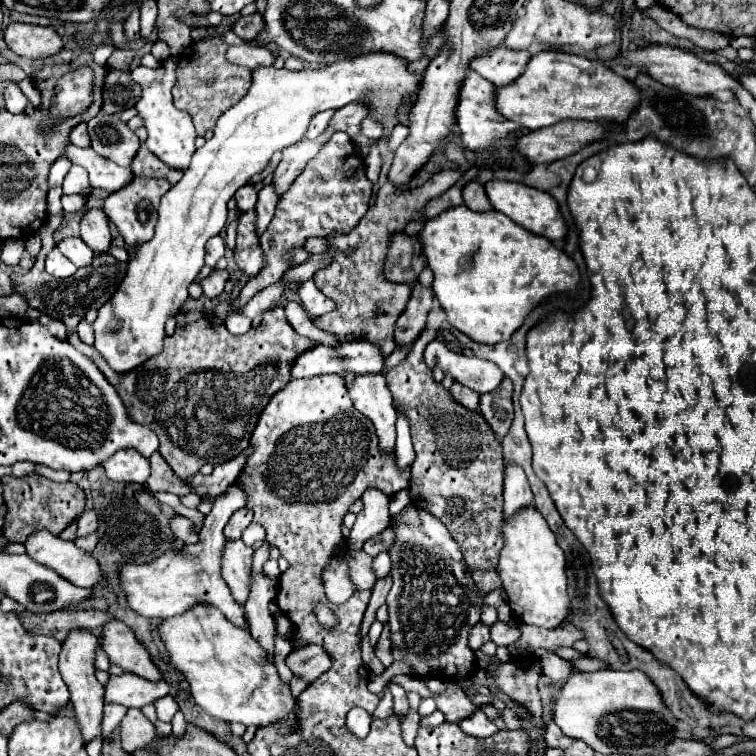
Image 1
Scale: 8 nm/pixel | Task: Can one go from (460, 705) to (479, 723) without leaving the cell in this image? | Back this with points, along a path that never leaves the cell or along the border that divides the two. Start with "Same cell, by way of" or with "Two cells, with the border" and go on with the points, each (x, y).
Two cells, with the border (458, 724), (460, 724), (460, 721), (462, 719), (468, 718), (477, 708)

